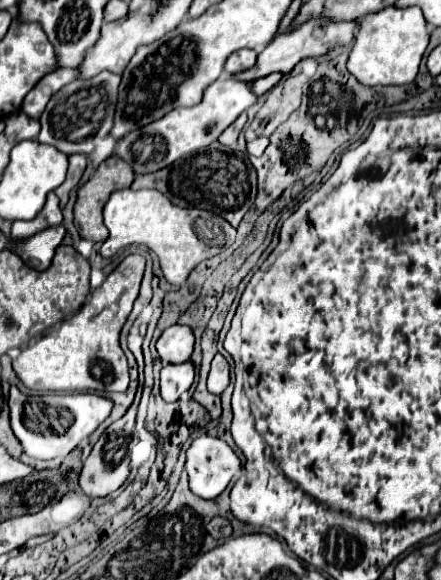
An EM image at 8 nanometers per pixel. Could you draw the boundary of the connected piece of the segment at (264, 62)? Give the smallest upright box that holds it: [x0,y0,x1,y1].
[233,19,359,81]

